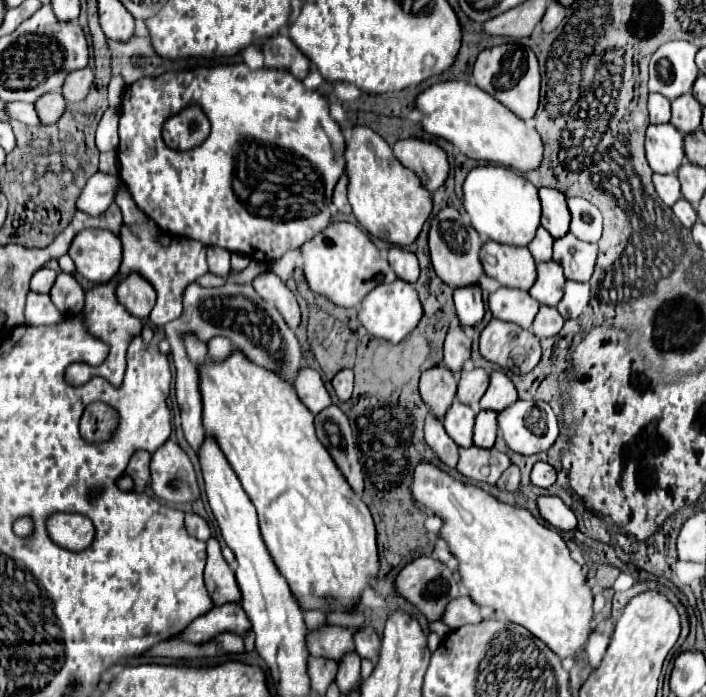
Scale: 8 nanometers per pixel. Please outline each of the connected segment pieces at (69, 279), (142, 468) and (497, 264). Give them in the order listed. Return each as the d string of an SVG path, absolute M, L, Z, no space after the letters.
M60 272L52 290L50 290L50 298L54 302L54 306L62 312L62 314L78 314L84 306L84 290L78 284L78 280L72 274L64 274Z
M138 450L132 454L130 464L126 468L126 474L134 480L134 490L144 492L148 480L150 480L150 454L146 450Z
M488 240L482 246L480 260L486 276L518 290L530 290L536 280L536 262L528 247L506 246Z

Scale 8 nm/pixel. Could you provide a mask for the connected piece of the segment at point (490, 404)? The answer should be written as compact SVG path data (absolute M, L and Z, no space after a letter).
M494 370L490 374L490 386L488 386L486 394L480 400L480 408L500 412L506 406L514 404L516 400L518 400L518 394L516 394L516 388L514 388L512 380L504 372Z

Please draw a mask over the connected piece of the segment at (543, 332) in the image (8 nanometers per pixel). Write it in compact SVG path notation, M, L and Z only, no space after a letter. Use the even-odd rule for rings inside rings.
M540 306L534 324L532 324L532 332L538 338L548 338L548 336L556 336L562 330L564 318L558 314L556 308L550 306Z

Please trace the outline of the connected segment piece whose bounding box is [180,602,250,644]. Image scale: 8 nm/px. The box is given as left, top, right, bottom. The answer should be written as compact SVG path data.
M230 602L212 608L208 614L196 618L180 636L188 642L206 642L224 630L232 630L236 634L244 634L250 628L250 620L246 612L242 612L240 602Z

